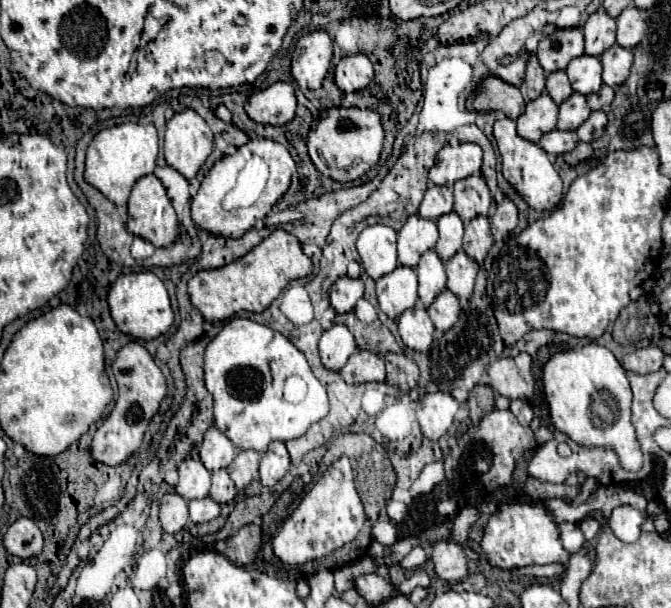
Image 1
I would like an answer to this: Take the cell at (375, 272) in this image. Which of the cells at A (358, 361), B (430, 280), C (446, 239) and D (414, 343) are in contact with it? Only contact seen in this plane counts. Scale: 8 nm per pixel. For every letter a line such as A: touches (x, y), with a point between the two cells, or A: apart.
A: apart
B: apart
C: apart
D: apart

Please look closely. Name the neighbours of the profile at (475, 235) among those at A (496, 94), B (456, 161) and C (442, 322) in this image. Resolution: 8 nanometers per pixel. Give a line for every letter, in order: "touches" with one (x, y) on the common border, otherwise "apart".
A: apart
B: apart
C: apart

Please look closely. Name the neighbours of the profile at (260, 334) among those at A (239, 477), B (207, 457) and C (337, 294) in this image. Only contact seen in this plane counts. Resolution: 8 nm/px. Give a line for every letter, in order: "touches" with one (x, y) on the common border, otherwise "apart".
A: touches (249, 449)
B: touches (225, 435)
C: apart

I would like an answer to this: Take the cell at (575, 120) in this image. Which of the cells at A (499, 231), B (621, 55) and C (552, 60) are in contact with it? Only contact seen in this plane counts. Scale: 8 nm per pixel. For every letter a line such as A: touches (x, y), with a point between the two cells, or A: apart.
A: apart
B: apart
C: apart

